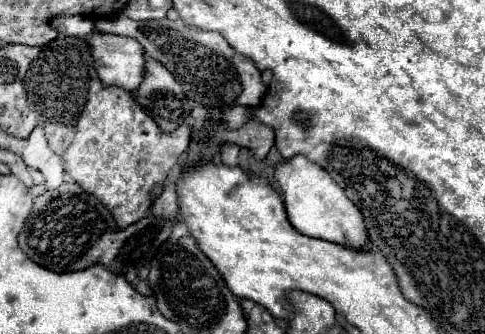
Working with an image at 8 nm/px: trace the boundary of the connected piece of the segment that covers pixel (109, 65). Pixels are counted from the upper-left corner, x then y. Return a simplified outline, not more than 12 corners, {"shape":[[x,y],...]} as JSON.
{"shape":[[94,34],[90,40],[104,84],[134,92],[146,52],[134,38]]}

